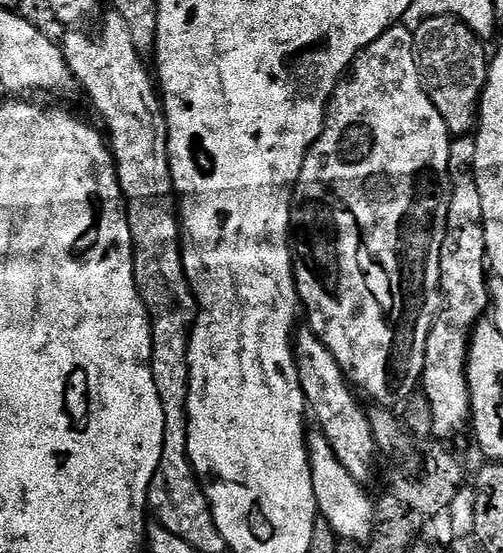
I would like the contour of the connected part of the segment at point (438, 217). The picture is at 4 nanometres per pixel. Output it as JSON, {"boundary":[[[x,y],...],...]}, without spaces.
{"boundary":[[[397,23],[391,29],[387,29],[378,39],[374,39],[374,43],[370,43],[356,56],[356,60],[352,62],[346,76],[336,86],[336,90],[332,92],[332,97],[328,100],[328,111],[324,114],[324,129],[318,135],[315,143],[308,148],[308,154],[304,157],[302,163],[302,171],[298,175],[298,183],[292,203],[292,228],[294,230],[294,244],[292,245],[292,270],[296,276],[296,294],[300,296],[300,304],[303,312],[308,313],[307,328],[314,331],[314,335],[318,335],[318,339],[322,339],[322,343],[326,343],[326,347],[330,347],[330,355],[334,355],[334,359],[338,359],[338,363],[342,367],[344,376],[361,394],[366,396],[380,407],[396,407],[396,404],[407,402],[410,397],[417,392],[420,385],[420,376],[424,373],[424,356],[426,355],[426,339],[430,335],[430,327],[436,321],[442,308],[442,298],[440,296],[440,256],[442,255],[442,239],[446,235],[446,215],[450,207],[450,195],[452,194],[452,180],[450,179],[450,147],[452,146],[452,137],[449,134],[446,123],[442,119],[442,115],[438,115],[438,107],[434,107],[434,103],[430,103],[430,99],[424,90],[424,84],[420,82],[420,68],[416,62],[416,39],[413,30],[403,23]]]}

